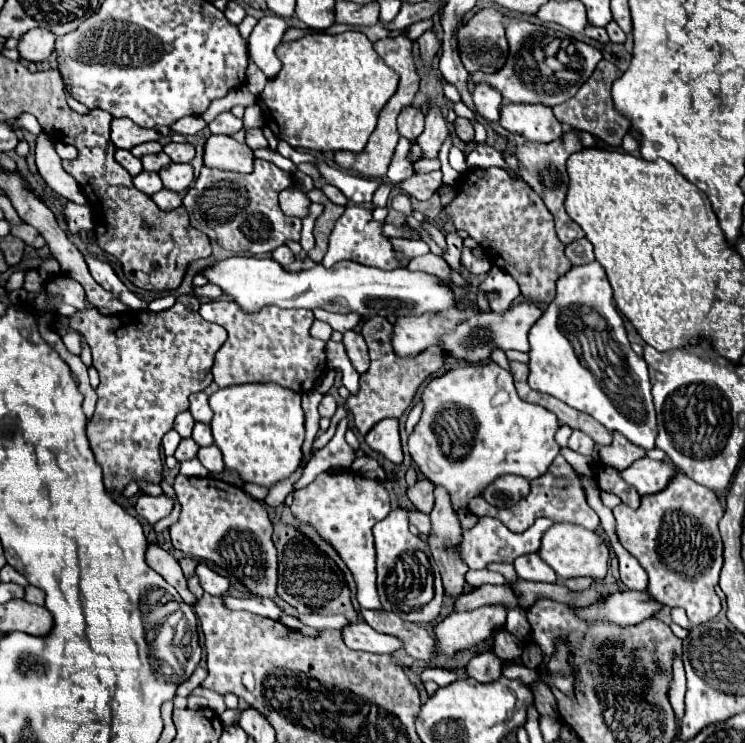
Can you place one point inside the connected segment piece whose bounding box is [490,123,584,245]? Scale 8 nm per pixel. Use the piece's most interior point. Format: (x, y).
(542, 165)

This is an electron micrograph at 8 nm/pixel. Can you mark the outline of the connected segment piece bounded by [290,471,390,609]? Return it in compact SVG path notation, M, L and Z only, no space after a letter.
M354 471L320 473L310 485L294 491L292 515L318 531L348 565L356 581L356 599L364 609L380 609L376 593L376 551L372 527L390 513L390 493L380 481L368 479Z

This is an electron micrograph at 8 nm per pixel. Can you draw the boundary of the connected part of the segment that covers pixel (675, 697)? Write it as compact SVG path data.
M674 677L672 687L670 687L670 703L672 703L674 711L676 711L678 723L680 723L682 717L684 717L684 691L686 691L686 679Z

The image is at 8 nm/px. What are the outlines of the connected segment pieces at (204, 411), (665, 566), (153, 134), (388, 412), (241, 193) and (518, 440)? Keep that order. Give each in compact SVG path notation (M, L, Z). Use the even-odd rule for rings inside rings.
M192 393L190 395L190 413L200 423L210 423L212 421L212 409L208 405L208 395L206 393Z
M676 473L668 489L660 491L660 495L642 497L642 505L636 511L620 503L612 513L622 547L632 553L648 573L648 593L668 607L682 607L692 625L714 619L720 611L720 597L714 587L722 569L718 521L724 513L718 497L684 473Z
M112 119L112 143L116 149L132 149L146 141L164 141L170 135L168 127L138 127L130 119Z
M372 317L366 319L364 327L362 327L362 335L368 343L370 349L370 369L368 373L364 373L360 377L360 393L356 397L348 397L346 407L350 411L350 415L354 417L354 425L356 429L366 435L378 421L386 419L386 417L400 417L412 403L418 387L434 373L442 367L444 363L444 353L438 347L432 347L412 359L400 359L398 355L394 355L392 351L392 343L390 343L390 335L392 335L392 325L384 319L384 317Z
M255 158L254 171L250 175L202 167L196 183L184 195L184 207L190 215L192 227L218 241L224 249L262 255L274 251L286 241L300 241L302 221L296 217L286 217L278 205L278 193L292 185L292 173L286 173L274 163L258 158Z
M494 361L486 365L464 365L456 371L444 373L438 379L432 379L422 393L422 403L424 413L408 437L408 451L426 479L450 491L456 511L462 505L468 505L468 499L480 495L486 485L504 473L520 475L530 481L544 475L560 451L558 443L554 441L554 433L558 431L556 415L540 405L522 401L514 389L512 375Z

